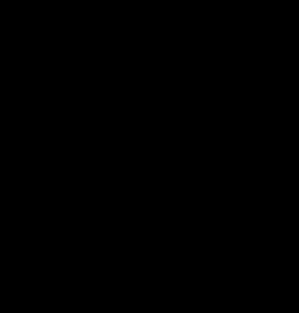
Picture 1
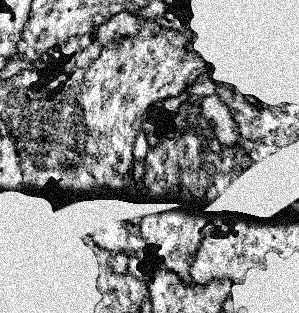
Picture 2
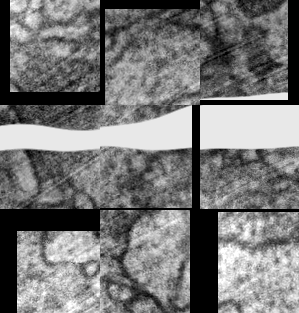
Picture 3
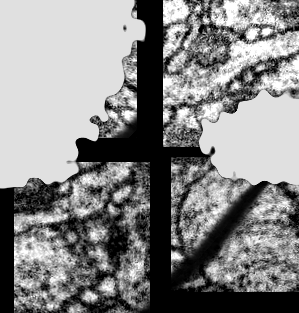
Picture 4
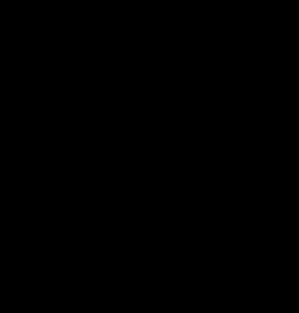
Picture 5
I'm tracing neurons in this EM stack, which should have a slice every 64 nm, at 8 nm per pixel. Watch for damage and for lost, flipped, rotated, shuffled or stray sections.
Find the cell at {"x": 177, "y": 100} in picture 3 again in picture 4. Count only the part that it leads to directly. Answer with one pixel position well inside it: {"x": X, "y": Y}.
{"x": 75, "y": 312}

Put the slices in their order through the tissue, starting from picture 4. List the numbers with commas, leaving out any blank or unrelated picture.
4, 2, 3

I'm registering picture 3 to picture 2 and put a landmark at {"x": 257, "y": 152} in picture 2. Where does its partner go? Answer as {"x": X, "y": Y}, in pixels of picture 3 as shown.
{"x": 274, "y": 161}

